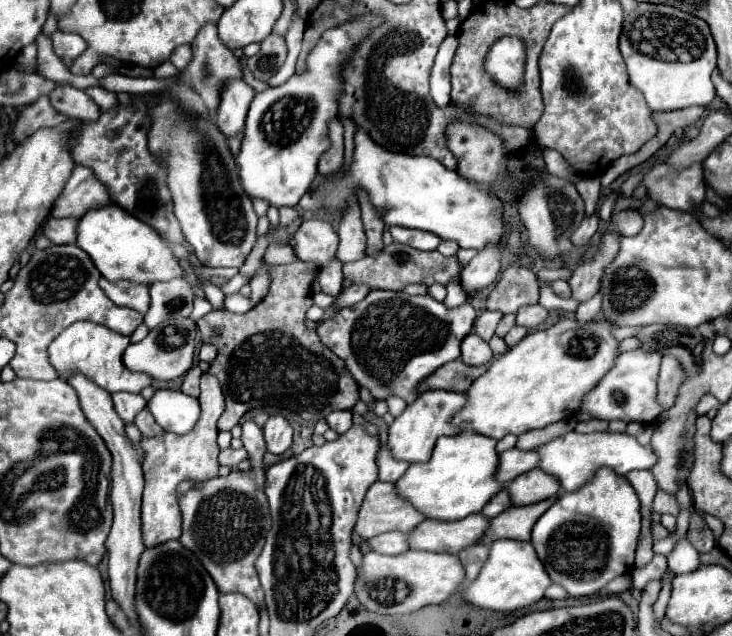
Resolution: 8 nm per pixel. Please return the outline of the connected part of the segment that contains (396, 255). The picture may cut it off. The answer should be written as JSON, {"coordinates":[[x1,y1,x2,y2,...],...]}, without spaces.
{"coordinates":[[391,243,383,247,377,255,365,253,359,261,343,265,343,275,353,285,367,285,371,289,389,289,389,291,401,291,405,285,411,283,423,283,427,287,433,283,447,285,451,279,459,277,459,271,461,267,457,263,457,257,445,257,439,251,419,251,401,243]]}

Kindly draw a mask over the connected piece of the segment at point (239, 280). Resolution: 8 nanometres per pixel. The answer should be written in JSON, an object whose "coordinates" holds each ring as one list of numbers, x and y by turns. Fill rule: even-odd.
{"coordinates":[[235,275,235,277,233,277,233,279,229,279,225,285,221,285,221,291,223,291,225,295,229,295,229,293,237,293,245,283,247,283,247,279,245,279,245,277]]}

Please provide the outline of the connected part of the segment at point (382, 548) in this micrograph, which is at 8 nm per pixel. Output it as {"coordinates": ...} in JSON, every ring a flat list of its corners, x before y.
{"coordinates":[[383,533,379,537,373,537,371,541,367,541,367,547,371,551,377,551,377,553,385,553,385,555,399,555,399,553,405,553,409,551,409,539,407,535,403,533]]}

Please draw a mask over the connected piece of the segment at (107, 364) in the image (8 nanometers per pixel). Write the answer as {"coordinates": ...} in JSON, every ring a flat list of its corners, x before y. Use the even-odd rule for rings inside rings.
{"coordinates":[[79,321,53,339,53,343,49,345,49,361,57,369,57,375,65,381,73,373,81,373,107,393,119,393,119,391,139,393,141,389,151,385,151,377,147,377,145,373,133,373,123,365,121,355,129,343,131,343,129,337,119,335,103,325,91,321]]}

